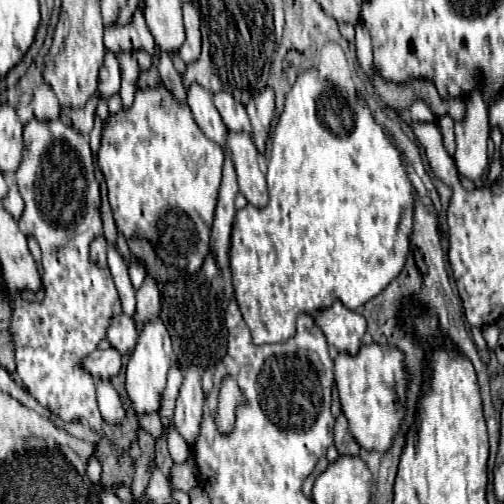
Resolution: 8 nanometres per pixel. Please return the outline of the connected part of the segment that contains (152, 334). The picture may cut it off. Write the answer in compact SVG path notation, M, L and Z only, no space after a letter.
M157 317L153 321L149 321L139 337L139 343L125 367L125 391L133 403L133 409L137 413L137 417L147 415L147 413L155 413L159 411L159 403L161 403L161 393L165 389L165 381L167 381L167 371L173 365L173 349L171 349L171 335L167 331L167 327L163 325L163 321Z

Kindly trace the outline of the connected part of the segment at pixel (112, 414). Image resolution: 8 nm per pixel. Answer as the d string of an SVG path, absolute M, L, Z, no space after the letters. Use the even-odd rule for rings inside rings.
M97 381L95 387L97 387L97 405L101 411L101 417L111 423L121 423L125 417L125 411L121 407L119 395L111 385L111 381Z

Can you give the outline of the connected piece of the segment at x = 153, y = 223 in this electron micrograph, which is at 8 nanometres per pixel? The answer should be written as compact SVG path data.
M157 85L153 89L139 89L129 109L121 109L119 113L107 117L101 147L97 153L97 163L107 181L107 197L117 231L125 239L147 239L165 265L177 267L185 273L197 273L205 257L209 255L211 225L223 169L223 147L203 135L189 107L185 103L179 103L165 85Z

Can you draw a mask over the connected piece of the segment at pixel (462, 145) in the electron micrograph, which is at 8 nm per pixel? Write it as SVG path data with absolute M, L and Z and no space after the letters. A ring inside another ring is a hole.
M479 89L467 99L467 115L455 123L457 153L453 155L459 175L467 179L481 179L487 167L487 141L489 141L489 117L487 105Z

